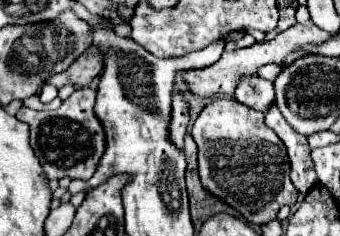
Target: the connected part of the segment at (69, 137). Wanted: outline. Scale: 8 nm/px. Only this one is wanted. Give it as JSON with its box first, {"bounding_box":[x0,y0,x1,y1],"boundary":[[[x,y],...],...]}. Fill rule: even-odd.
{"bounding_box":[17,87,105,181],"boundary":[[[89,87],[75,89],[75,93],[63,101],[55,111],[35,111],[21,107],[17,119],[25,121],[31,131],[31,147],[47,175],[47,179],[81,179],[87,181],[97,169],[97,163],[105,151],[105,133],[99,119],[93,113],[95,91]]]}

